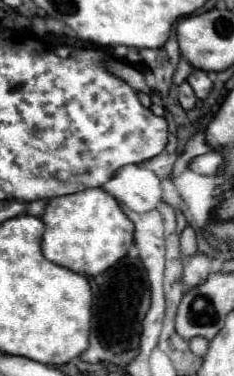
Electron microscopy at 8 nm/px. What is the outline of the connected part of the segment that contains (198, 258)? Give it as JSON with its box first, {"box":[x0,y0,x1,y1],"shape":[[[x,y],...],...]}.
{"box":[183,253,211,287],"shape":[[[197,253],[187,259],[185,263],[185,273],[183,273],[183,283],[187,287],[195,287],[207,279],[211,273],[211,257],[205,253]]]}

